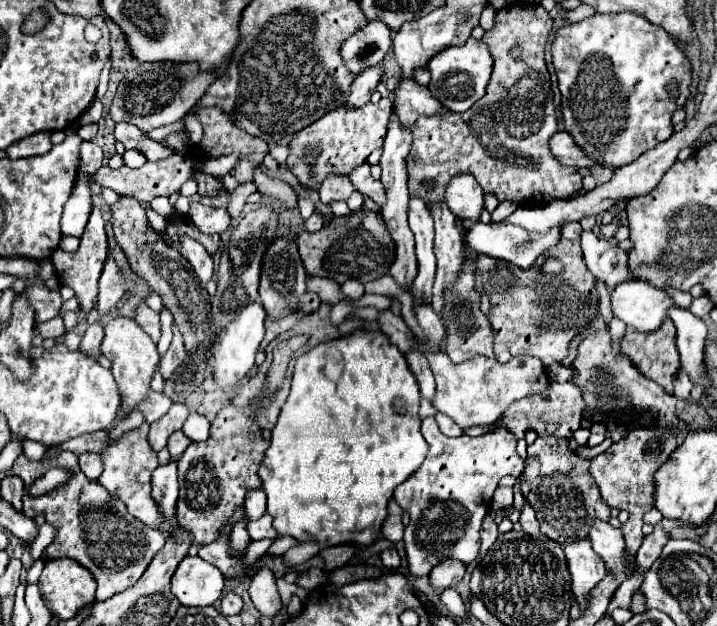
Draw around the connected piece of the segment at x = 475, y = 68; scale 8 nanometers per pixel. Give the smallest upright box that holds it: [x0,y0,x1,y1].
[427,38,493,112]

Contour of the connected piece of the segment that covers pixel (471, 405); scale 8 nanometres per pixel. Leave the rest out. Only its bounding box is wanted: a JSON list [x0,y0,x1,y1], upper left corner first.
[417,344,549,430]

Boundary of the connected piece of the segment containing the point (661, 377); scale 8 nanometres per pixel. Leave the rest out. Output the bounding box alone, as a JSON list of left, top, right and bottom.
[621,318,679,394]

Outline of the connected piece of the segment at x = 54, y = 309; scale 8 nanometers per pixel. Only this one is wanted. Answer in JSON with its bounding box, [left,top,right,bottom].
[25,282,63,322]

